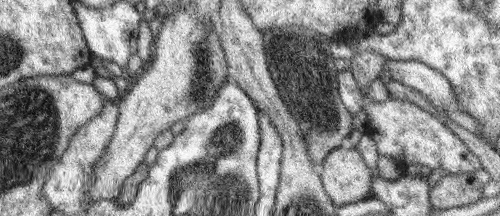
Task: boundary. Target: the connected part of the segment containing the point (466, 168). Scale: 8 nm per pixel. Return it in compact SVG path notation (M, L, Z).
M359 86L359 92L363 96L363 112L365 118L365 134L373 138L377 146L379 156L387 156L397 162L397 168L401 168L401 174L409 172L409 168L425 168L425 172L439 172L439 176L449 174L473 174L481 168L479 158L459 140L449 128L443 126L439 118L433 118L431 114L423 112L421 108L413 106L411 102L401 102L395 98L385 98L383 102L371 104L367 98L367 88Z

